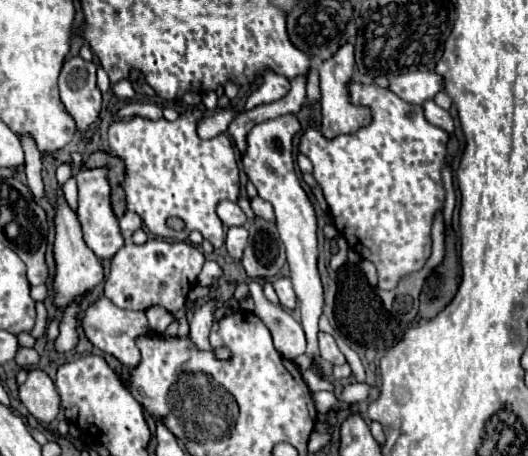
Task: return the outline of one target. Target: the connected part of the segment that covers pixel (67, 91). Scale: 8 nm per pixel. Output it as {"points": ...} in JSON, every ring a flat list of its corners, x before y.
{"points":[[80,56,66,60,58,78,58,88,60,100,74,118,78,130,88,130,88,126,96,122,102,104,102,94,96,86,96,64]]}

